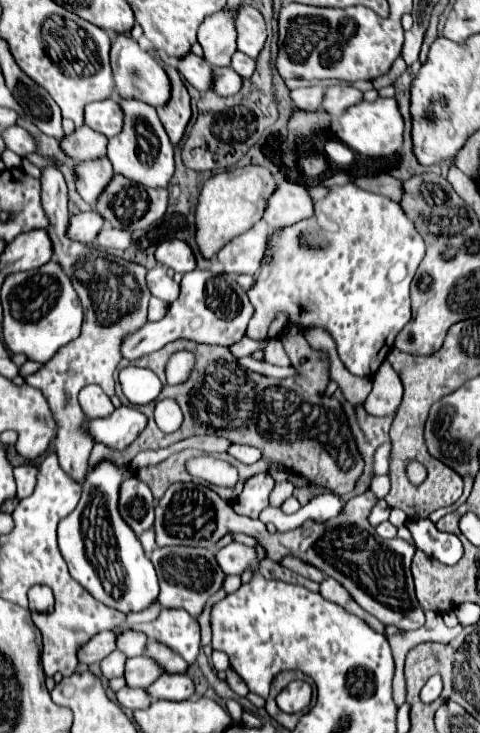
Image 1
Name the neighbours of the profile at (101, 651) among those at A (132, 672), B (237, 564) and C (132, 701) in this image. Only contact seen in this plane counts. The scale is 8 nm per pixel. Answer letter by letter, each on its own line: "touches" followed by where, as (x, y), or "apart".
A: apart
B: apart
C: apart

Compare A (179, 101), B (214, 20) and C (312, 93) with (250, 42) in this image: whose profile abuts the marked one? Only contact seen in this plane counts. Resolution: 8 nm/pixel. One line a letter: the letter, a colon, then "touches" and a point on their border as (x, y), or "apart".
A: apart
B: touches (236, 28)
C: apart

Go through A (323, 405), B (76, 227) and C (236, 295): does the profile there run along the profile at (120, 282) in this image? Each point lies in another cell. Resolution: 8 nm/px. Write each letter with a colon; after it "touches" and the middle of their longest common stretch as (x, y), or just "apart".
A: touches (90, 454)
B: touches (72, 238)
C: touches (128, 336)

